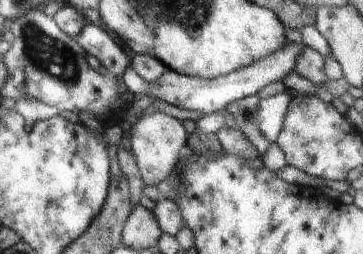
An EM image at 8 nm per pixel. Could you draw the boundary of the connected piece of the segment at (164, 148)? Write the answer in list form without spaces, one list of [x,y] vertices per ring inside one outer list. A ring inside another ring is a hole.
[[[160,111],[145,114],[137,119],[131,129],[130,146],[145,186],[156,186],[170,176],[180,157],[180,151],[188,144],[188,138],[183,121]]]

